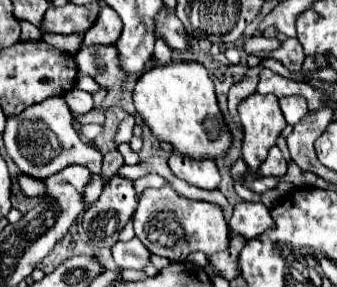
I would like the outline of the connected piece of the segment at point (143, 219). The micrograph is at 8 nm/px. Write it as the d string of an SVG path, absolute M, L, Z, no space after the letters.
M169 185L161 189L145 189L139 197L139 205L133 215L135 237L153 253L167 259L183 261L193 251L203 251L207 259L213 253L227 249L229 227L223 217L223 209L205 201L181 199Z

